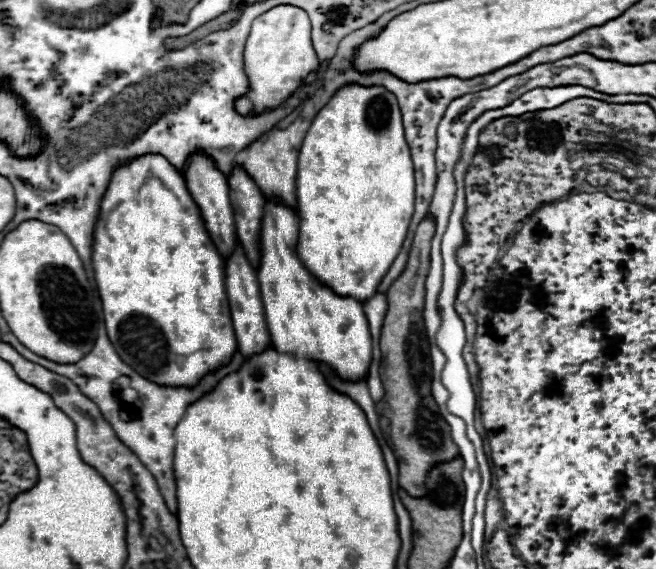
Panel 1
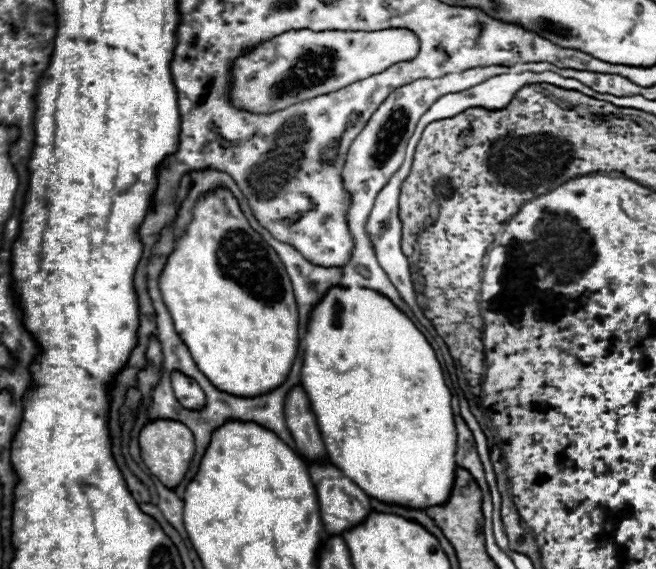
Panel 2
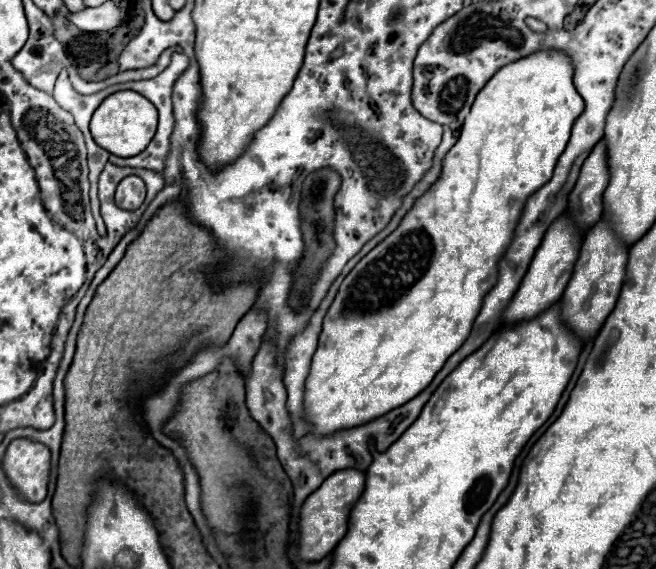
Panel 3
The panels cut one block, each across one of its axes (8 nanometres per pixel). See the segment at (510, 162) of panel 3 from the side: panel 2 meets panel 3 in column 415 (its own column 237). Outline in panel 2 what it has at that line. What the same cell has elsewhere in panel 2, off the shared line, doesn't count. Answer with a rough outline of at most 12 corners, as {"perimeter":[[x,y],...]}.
{"perimeter":[[238,200],[196,204],[160,290],[228,394],[284,384],[298,306]]}

